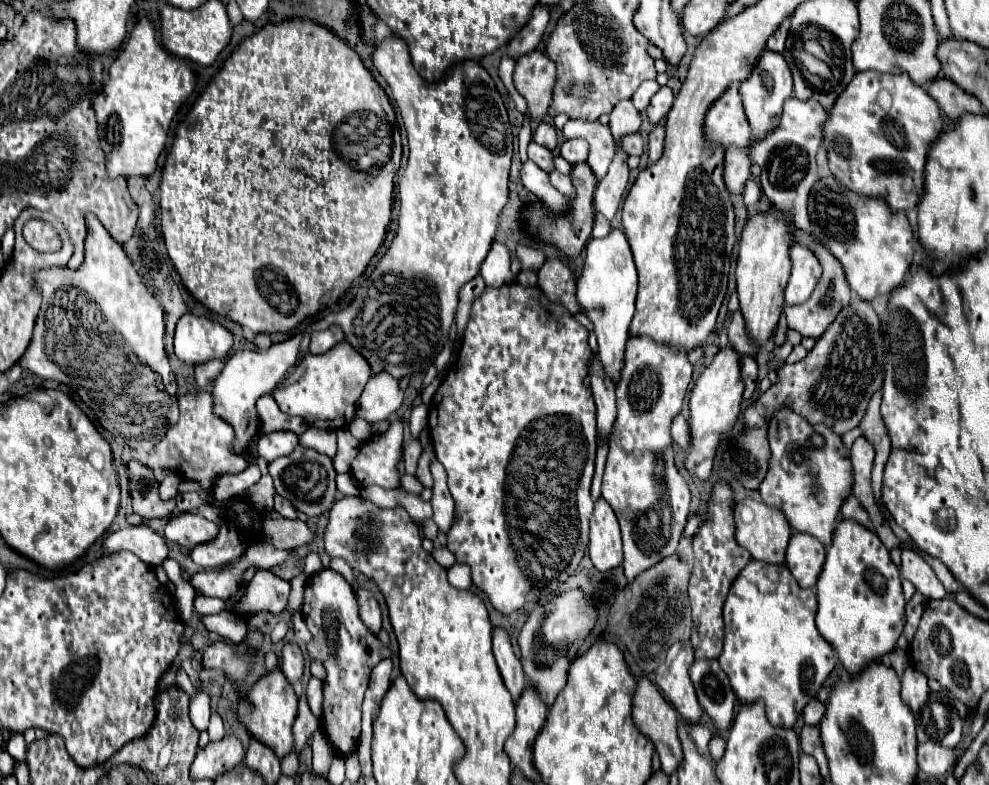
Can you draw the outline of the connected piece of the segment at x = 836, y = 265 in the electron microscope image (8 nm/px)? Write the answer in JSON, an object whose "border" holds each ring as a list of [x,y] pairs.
{"border":[[[794,226],[794,228],[792,228],[792,240],[794,240],[796,244],[804,244],[806,248],[810,248],[810,250],[816,254],[816,258],[822,262],[824,274],[822,274],[822,278],[818,280],[818,284],[816,284],[812,296],[808,298],[808,302],[806,302],[806,304],[798,304],[798,306],[784,308],[784,314],[786,314],[788,326],[790,326],[792,330],[798,330],[802,336],[810,336],[810,338],[818,340],[818,338],[824,334],[824,330],[828,328],[828,324],[836,318],[836,314],[840,312],[840,308],[844,308],[846,304],[850,304],[850,288],[848,288],[848,282],[846,282],[846,274],[844,274],[842,264],[840,264],[812,234],[802,232],[800,228]]]}

